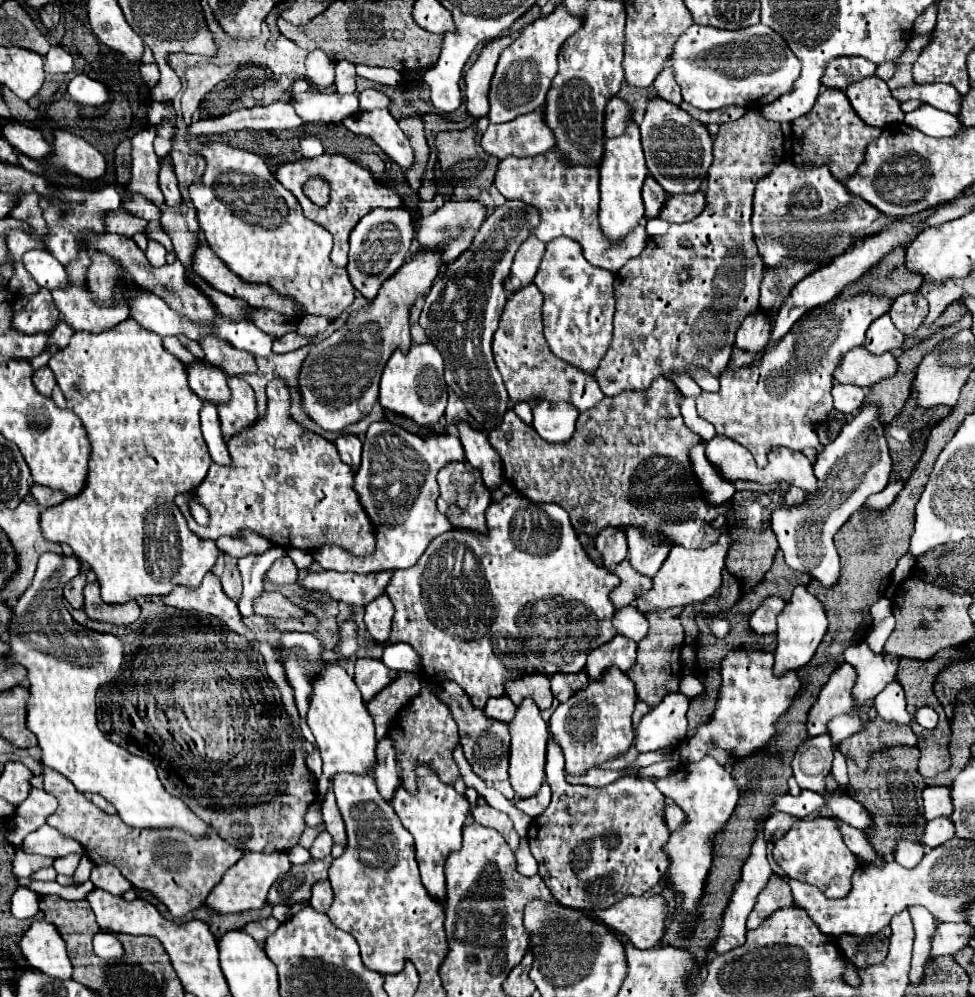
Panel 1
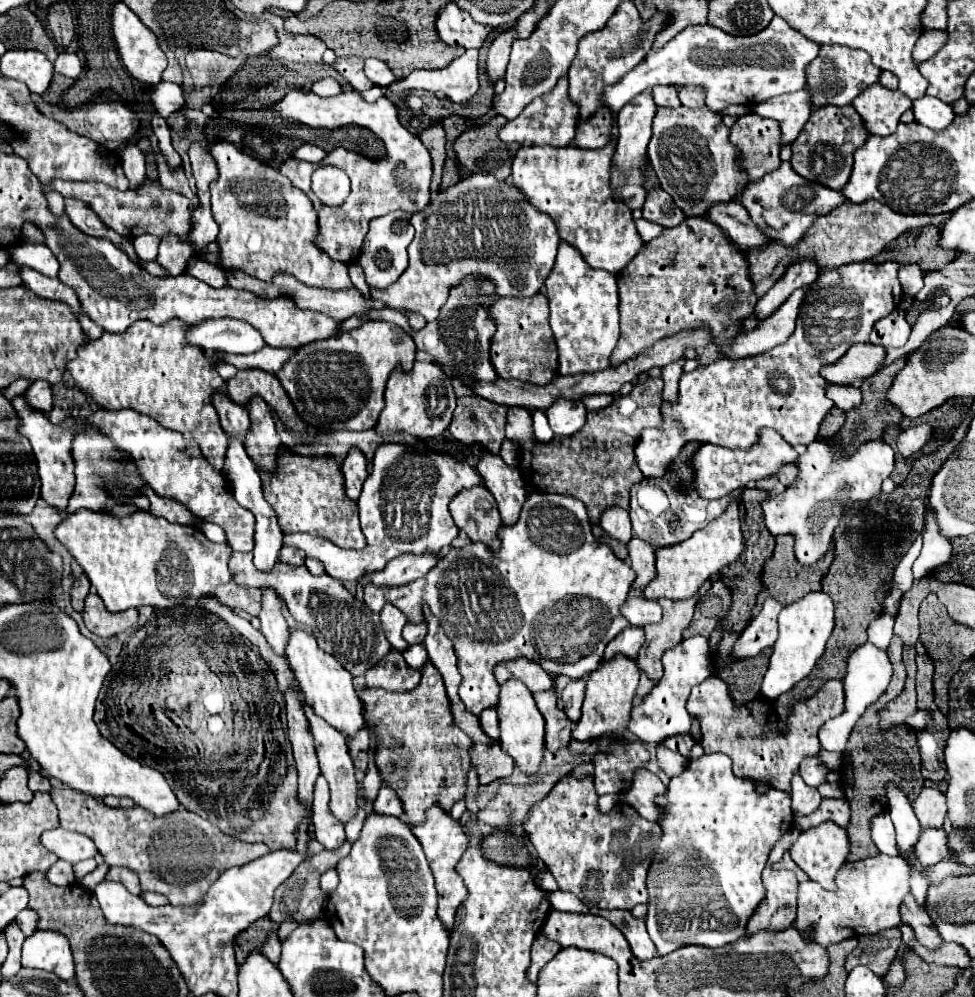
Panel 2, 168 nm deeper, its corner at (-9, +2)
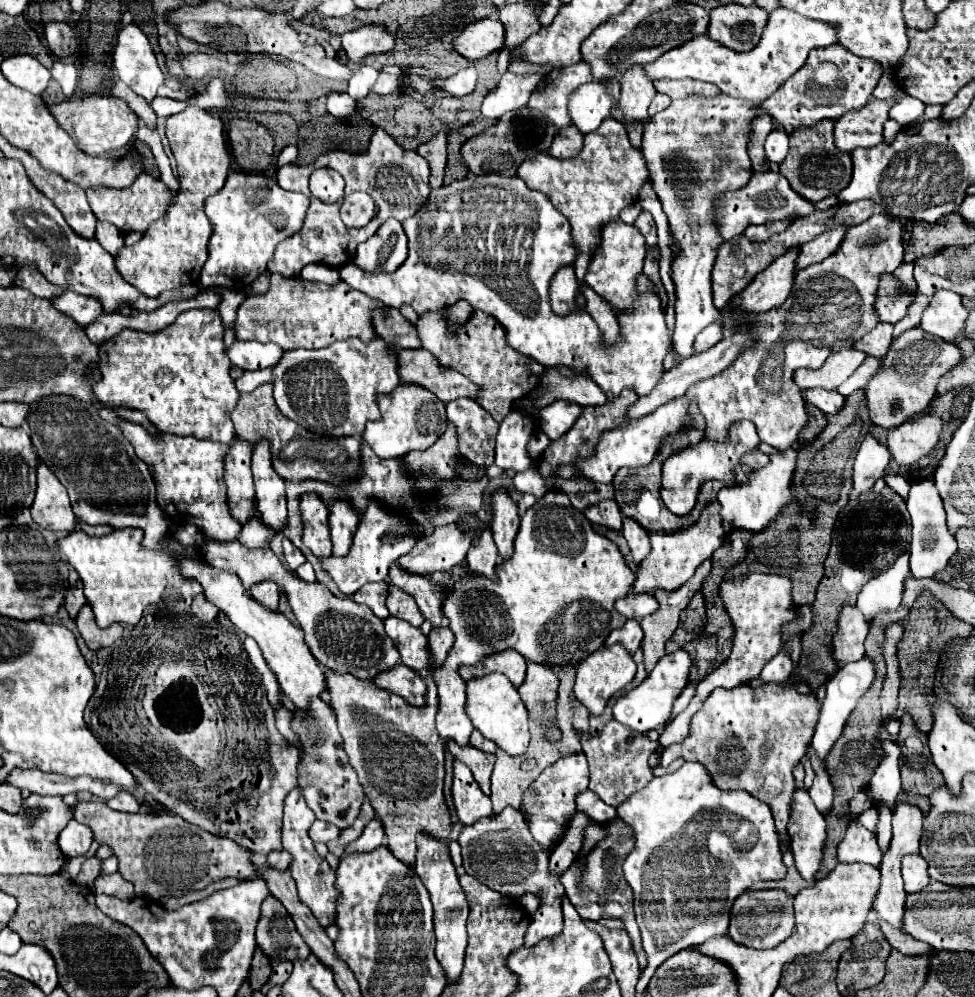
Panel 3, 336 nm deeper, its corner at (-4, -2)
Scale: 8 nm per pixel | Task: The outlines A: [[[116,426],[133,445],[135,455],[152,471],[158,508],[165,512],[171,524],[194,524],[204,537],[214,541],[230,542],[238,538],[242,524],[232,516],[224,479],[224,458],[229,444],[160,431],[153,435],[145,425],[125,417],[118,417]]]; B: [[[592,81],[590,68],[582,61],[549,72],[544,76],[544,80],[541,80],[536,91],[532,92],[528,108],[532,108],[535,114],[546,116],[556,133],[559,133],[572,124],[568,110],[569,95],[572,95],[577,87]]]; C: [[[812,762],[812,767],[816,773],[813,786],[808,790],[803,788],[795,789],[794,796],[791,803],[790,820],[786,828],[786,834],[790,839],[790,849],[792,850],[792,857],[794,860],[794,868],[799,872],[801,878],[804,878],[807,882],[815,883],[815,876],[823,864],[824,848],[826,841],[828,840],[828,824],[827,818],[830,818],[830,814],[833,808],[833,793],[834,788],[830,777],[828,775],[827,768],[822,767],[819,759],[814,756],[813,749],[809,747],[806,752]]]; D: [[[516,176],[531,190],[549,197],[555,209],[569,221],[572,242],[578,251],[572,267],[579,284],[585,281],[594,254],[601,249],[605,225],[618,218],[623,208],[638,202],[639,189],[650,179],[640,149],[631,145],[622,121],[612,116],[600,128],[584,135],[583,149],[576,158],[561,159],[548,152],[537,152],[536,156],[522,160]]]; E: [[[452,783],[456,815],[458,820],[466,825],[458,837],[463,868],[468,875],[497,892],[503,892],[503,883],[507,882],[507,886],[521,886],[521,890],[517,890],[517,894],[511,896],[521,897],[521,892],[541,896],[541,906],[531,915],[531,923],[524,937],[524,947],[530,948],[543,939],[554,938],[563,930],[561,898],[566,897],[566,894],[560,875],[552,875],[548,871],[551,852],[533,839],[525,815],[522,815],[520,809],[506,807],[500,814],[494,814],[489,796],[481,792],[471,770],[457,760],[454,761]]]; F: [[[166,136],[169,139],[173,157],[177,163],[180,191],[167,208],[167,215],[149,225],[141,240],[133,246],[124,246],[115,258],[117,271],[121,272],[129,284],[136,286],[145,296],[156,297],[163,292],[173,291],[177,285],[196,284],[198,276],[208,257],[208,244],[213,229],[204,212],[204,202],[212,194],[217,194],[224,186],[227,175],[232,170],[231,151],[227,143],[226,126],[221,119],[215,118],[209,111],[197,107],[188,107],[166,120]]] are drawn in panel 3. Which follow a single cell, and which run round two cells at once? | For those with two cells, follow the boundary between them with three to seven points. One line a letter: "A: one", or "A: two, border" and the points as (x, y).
A: one
B: one
C: two, border (806, 790), (812, 803), (826, 818)
D: one
E: two, border (494, 814), (481, 816), (475, 822), (466, 825)
F: one

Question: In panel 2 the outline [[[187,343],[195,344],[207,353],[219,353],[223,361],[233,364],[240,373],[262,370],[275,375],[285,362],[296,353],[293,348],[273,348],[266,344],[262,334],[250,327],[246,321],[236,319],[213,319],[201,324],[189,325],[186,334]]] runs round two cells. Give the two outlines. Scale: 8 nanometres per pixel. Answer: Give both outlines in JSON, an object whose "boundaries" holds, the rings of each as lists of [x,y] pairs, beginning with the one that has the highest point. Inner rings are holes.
{"boundaries":[[[[230,318],[189,325],[186,339],[187,343],[195,344],[207,353],[249,355],[267,346],[256,328],[246,321]]],[[[267,345],[255,354],[221,353],[220,355],[223,357],[223,361],[233,364],[240,373],[246,373],[255,369],[275,375],[295,353],[296,349],[293,348],[273,348]]]]}

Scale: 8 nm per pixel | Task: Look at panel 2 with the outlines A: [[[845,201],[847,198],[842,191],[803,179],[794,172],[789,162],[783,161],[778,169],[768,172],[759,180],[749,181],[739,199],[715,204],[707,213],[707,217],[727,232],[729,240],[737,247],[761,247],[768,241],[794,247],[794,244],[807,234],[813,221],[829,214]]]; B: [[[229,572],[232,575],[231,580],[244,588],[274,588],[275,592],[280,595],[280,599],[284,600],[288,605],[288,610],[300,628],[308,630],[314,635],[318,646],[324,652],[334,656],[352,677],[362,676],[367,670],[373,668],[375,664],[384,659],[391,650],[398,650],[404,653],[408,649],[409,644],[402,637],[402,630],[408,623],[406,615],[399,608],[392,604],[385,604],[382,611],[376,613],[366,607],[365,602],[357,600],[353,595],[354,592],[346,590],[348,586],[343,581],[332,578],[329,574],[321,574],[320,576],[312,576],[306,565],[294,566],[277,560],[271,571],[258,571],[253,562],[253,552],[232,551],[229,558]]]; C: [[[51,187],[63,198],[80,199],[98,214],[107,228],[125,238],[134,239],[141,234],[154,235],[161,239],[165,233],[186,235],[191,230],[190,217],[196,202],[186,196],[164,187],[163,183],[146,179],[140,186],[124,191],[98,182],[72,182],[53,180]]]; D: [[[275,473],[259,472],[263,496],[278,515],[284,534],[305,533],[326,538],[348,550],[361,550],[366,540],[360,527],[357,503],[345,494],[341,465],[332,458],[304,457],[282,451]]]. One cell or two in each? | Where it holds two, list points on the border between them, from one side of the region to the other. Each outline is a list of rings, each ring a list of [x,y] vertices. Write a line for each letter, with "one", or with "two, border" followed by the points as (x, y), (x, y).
A: two, border (739, 199), (738, 201), (747, 212), (749, 218), (768, 240)
B: two, border (379, 613), (382, 631), (393, 648)
C: one
D: one

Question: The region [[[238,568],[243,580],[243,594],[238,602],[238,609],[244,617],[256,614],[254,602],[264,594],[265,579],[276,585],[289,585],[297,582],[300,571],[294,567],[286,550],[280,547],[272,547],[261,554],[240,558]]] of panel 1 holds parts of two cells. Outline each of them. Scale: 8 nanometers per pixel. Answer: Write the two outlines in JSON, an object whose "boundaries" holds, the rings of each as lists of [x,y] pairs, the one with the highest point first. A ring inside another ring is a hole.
{"boundaries":[[[[272,547],[261,554],[238,559],[238,568],[243,580],[243,594],[238,602],[239,613],[242,616],[256,614],[254,602],[264,594],[263,584],[266,572],[284,554],[286,554],[285,549]]],[[[286,553],[267,570],[265,579],[276,585],[289,585],[297,582],[299,571],[294,567],[292,558]]]]}

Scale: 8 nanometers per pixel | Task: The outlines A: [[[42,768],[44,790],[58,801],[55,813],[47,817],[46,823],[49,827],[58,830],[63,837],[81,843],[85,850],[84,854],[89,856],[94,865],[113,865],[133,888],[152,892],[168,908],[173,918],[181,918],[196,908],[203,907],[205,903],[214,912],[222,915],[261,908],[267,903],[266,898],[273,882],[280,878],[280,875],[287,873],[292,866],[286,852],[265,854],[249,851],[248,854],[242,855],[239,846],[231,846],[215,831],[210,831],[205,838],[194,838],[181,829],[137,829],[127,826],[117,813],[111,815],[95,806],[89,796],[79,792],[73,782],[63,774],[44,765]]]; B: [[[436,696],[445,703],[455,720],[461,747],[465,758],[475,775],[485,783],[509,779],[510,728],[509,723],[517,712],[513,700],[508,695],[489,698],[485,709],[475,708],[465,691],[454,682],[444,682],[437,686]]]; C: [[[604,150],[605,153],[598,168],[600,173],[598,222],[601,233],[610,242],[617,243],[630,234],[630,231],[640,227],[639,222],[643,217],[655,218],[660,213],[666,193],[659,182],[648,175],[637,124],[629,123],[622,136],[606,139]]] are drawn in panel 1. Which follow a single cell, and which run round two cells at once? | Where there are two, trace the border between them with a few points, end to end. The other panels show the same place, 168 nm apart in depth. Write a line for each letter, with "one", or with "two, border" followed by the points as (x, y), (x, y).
A: two, border (242, 855), (212, 888), (205, 898), (206, 902)
B: two, border (484, 709), (484, 713), (492, 720), (505, 721), (507, 723)
C: two, border (647, 174), (641, 186), (641, 198), (645, 216)

